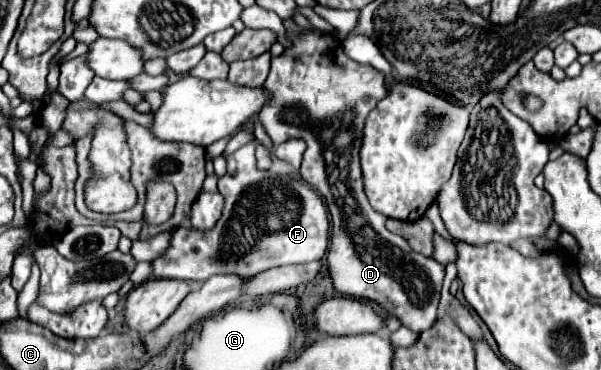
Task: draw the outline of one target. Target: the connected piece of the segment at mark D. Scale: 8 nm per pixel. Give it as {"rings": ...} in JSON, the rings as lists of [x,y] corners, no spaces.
{"rings":[[[293,18],[285,20],[285,30],[293,46],[287,48],[281,56],[275,56],[271,60],[271,72],[263,84],[267,86],[267,90],[271,90],[271,102],[263,106],[263,110],[259,112],[259,120],[263,122],[273,144],[281,144],[291,138],[303,138],[307,142],[307,150],[301,162],[301,176],[319,194],[323,194],[323,200],[329,210],[331,248],[327,252],[327,264],[329,264],[329,274],[333,278],[333,286],[339,294],[351,294],[353,298],[365,298],[381,304],[391,314],[401,318],[403,326],[407,326],[415,334],[421,334],[429,330],[437,320],[439,262],[413,252],[405,238],[385,228],[387,218],[377,210],[373,210],[365,196],[361,162],[359,162],[359,150],[363,144],[363,126],[367,114],[387,94],[385,74],[371,66],[363,66],[351,60],[345,54],[343,44],[339,44],[331,34],[325,34],[315,28],[313,30],[301,28],[293,22]]]}

